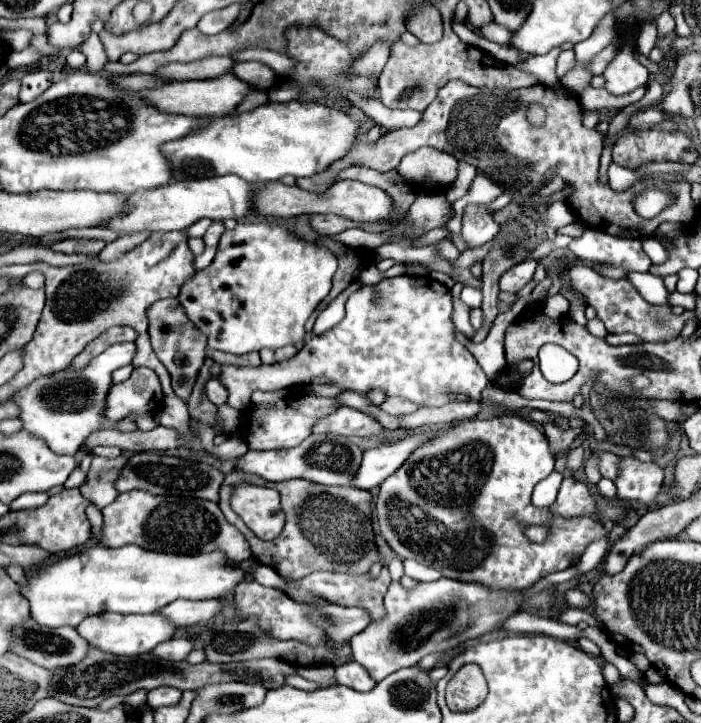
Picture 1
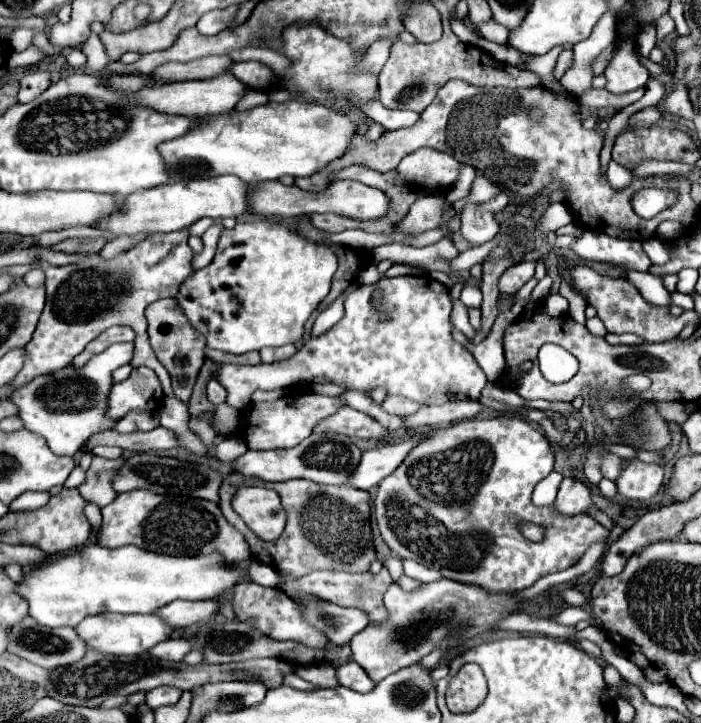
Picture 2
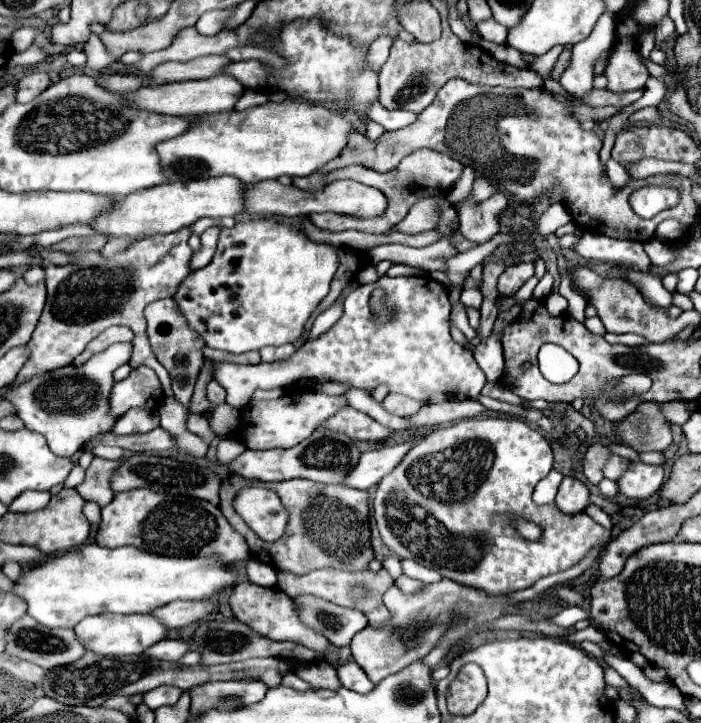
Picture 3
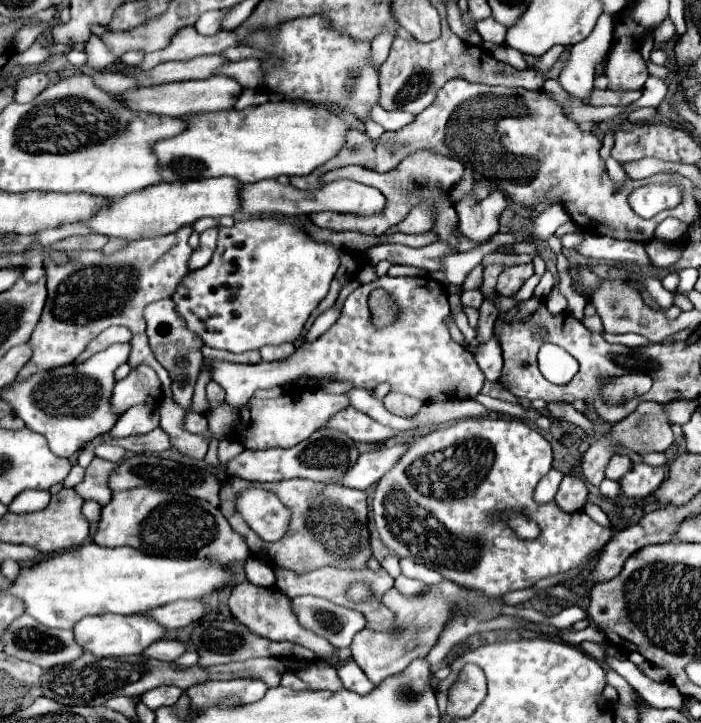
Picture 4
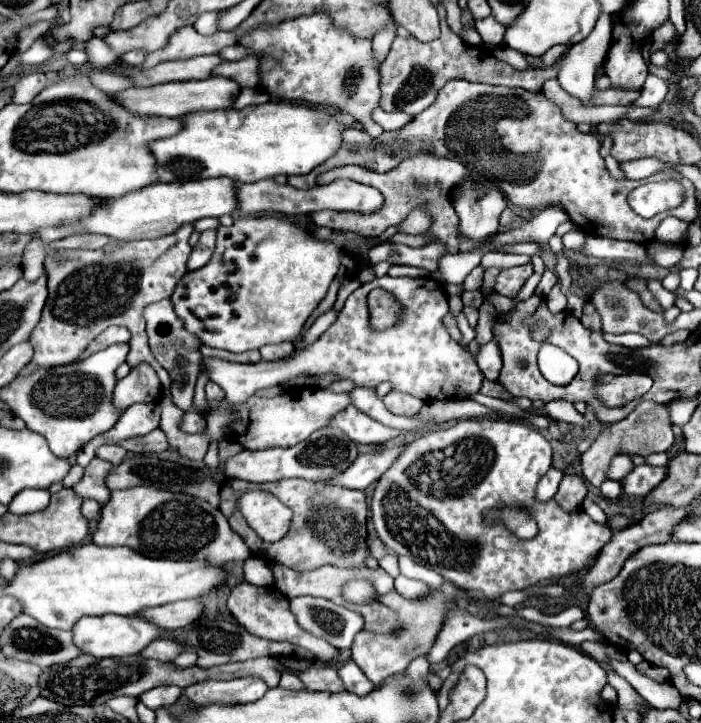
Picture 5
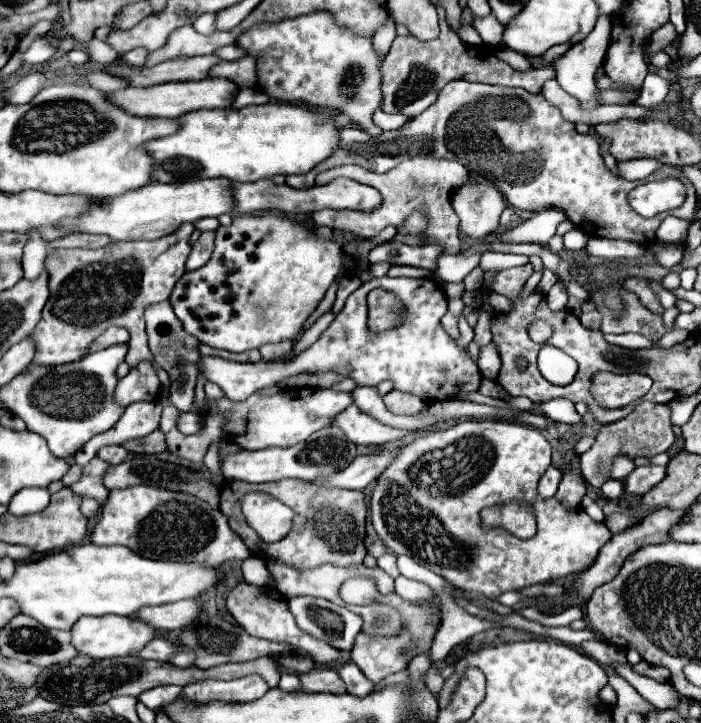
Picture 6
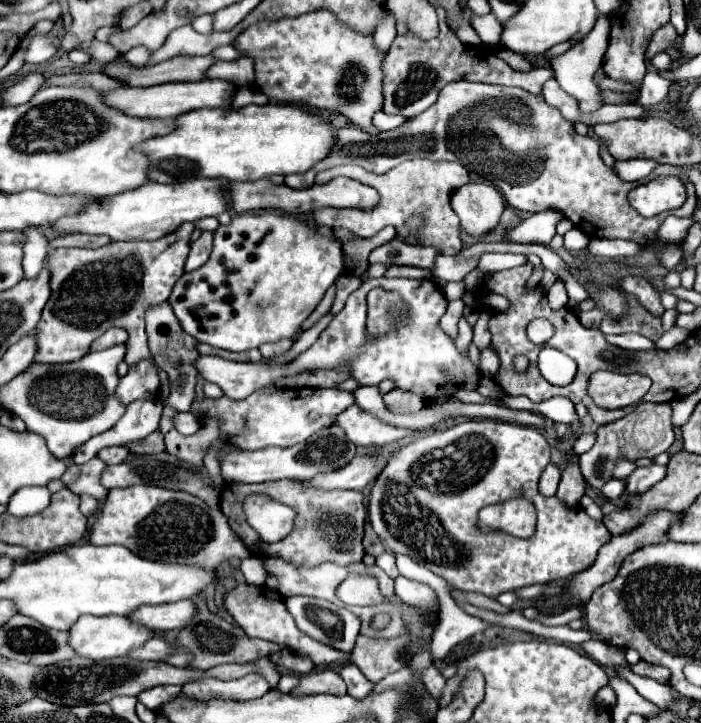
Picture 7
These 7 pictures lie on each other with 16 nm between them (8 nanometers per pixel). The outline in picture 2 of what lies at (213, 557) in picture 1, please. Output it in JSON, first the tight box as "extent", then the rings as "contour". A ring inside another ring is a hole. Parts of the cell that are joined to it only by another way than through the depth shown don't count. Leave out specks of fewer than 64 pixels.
{"extent":[18,546,242,628],"contour":[[[84,546],[76,552],[24,574],[18,594],[28,600],[30,616],[48,628],[76,626],[92,614],[152,614],[158,608],[184,598],[208,600],[230,592],[242,578],[242,572],[216,552],[208,556],[164,556],[136,546],[104,548]]]}

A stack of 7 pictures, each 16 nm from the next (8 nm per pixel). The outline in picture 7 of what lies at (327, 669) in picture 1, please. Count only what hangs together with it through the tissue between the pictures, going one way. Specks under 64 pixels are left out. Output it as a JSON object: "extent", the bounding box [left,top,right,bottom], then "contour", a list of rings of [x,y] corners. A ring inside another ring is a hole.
{"extent":[292,670,344,694],"contour":[[[312,670],[310,674],[300,676],[300,688],[292,690],[292,694],[344,694],[344,680],[334,670]]]}

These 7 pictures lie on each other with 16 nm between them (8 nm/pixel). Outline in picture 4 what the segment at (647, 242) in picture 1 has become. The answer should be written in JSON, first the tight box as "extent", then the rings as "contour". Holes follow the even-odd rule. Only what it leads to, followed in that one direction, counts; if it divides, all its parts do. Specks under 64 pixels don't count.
{"extent":[644,238,678,266],"contour":[[[654,238],[648,244],[644,244],[644,248],[646,248],[654,266],[670,266],[678,260],[678,248],[674,244],[660,242]]]}

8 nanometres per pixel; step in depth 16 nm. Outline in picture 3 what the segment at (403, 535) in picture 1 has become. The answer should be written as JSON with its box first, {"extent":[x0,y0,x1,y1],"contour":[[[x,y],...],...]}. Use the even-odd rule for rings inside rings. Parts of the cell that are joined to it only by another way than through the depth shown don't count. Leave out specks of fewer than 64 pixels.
{"extent":[374,416,610,594],"contour":[[[514,416],[486,418],[486,420],[470,418],[470,420],[460,420],[460,422],[456,422],[456,424],[448,426],[448,428],[434,430],[428,436],[420,438],[418,444],[414,444],[414,448],[408,452],[408,456],[400,462],[400,466],[396,470],[392,470],[388,476],[384,476],[384,480],[378,484],[376,498],[374,498],[374,516],[376,516],[376,524],[378,524],[378,530],[380,530],[380,536],[384,540],[384,544],[396,556],[400,556],[400,558],[412,558],[412,560],[416,560],[416,562],[420,562],[420,564],[424,564],[428,568],[438,570],[444,578],[456,580],[458,584],[468,584],[468,586],[474,586],[474,588],[482,588],[488,594],[506,594],[506,592],[516,592],[516,590],[530,588],[536,580],[540,580],[540,578],[544,578],[548,574],[556,574],[556,572],[562,572],[562,570],[568,570],[568,568],[576,566],[586,556],[586,552],[592,546],[606,544],[608,538],[610,538],[610,530],[606,530],[604,526],[600,526],[598,522],[594,522],[586,513],[566,515],[562,514],[562,512],[556,512],[556,506],[554,504],[550,504],[550,506],[536,506],[532,502],[534,486],[552,470],[552,464],[554,464],[554,456],[552,456],[550,442],[536,428],[528,426],[524,420],[514,418]],[[516,518],[536,522],[544,530],[542,540],[528,542],[526,538],[522,538],[518,534],[518,530],[512,526]]]}

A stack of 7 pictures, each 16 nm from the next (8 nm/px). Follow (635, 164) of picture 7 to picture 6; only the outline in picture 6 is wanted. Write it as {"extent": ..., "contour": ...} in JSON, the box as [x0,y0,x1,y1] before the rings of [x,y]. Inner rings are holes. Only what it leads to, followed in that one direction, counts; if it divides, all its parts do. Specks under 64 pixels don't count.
{"extent":[618,160,664,180],"contour":[[[632,160],[632,162],[618,162],[618,168],[624,176],[624,180],[644,180],[650,174],[654,174],[658,168],[662,168],[664,164],[658,160]]]}

